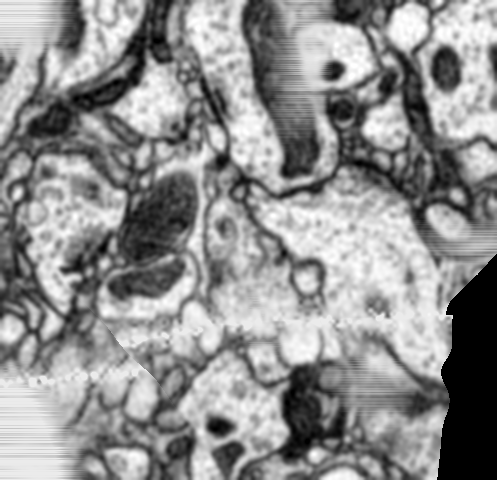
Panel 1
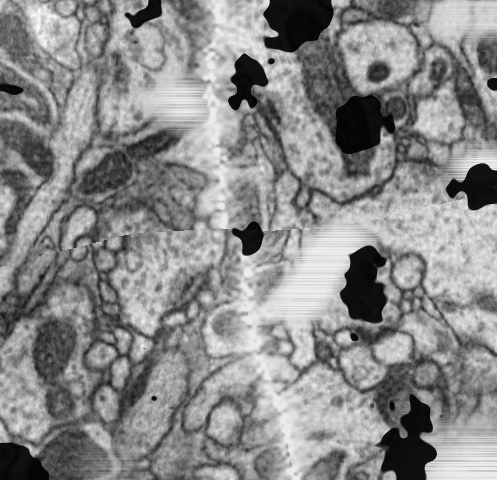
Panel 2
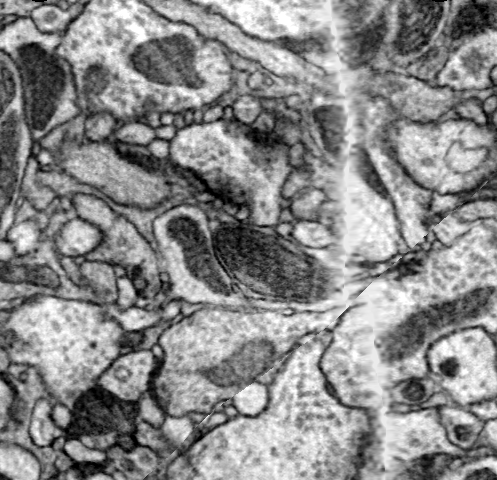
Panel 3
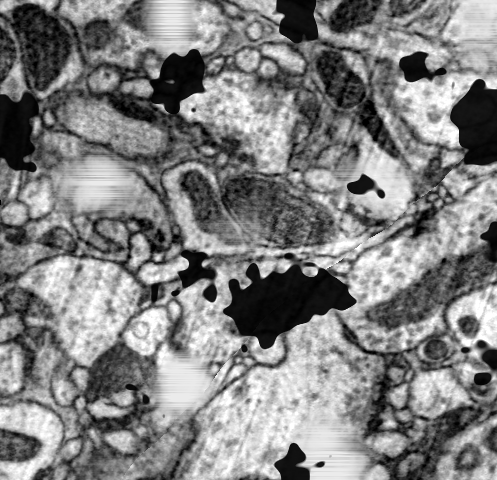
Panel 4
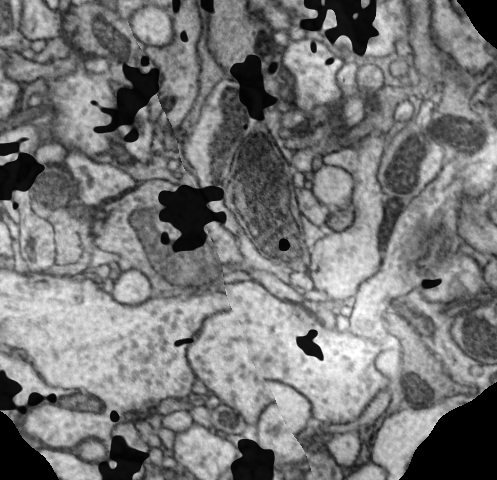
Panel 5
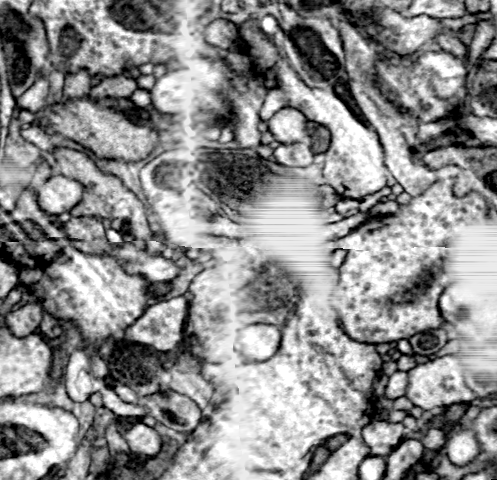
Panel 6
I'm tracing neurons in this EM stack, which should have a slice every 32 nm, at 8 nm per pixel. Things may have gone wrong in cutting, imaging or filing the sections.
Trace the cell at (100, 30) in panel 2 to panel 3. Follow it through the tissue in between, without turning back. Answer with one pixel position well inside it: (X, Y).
(468, 109)

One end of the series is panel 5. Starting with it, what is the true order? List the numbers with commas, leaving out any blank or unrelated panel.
5, 6, 3, 4, 2, 1

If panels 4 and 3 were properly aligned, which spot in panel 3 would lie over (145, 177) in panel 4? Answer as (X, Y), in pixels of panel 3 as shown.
(136, 222)

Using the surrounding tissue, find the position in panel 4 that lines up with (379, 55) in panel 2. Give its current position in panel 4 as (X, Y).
(486, 328)

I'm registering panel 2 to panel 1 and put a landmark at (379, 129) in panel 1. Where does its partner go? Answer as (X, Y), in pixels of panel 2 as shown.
(433, 124)

